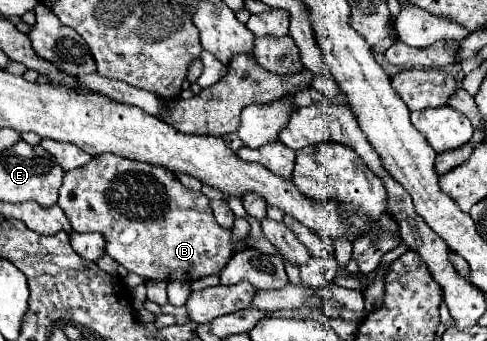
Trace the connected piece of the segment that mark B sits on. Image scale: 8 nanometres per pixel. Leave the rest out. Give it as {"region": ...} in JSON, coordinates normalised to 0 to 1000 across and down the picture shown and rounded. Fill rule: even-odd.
{"region":[[[236,452],[195,457],[179,487],[138,504],[121,557],[121,604],[146,645],[154,680],[207,680],[220,710],[220,745],[265,798],[285,804],[294,821],[409,821],[433,804],[450,804],[478,745],[515,727],[511,692],[478,710],[478,674],[446,663],[429,581],[413,563],[392,563],[380,551],[351,499]]]}

